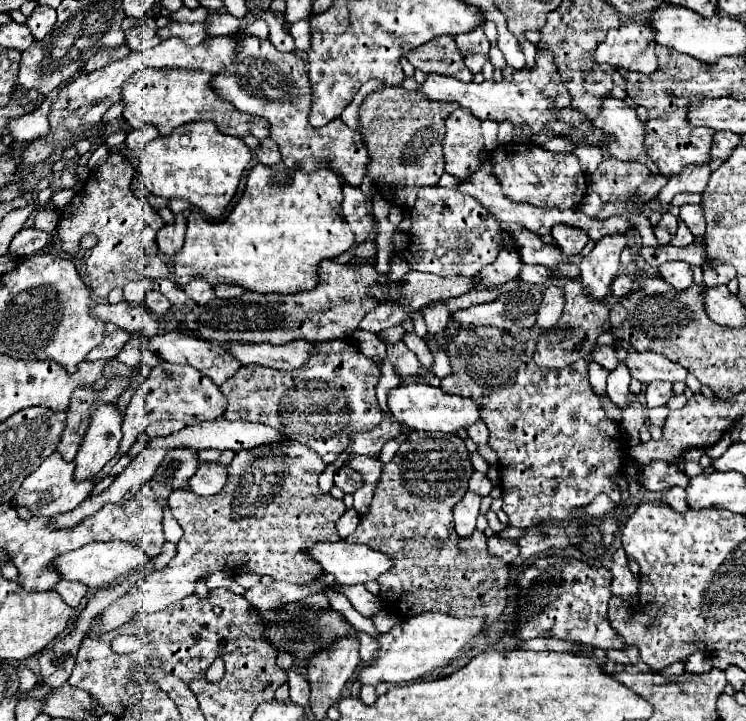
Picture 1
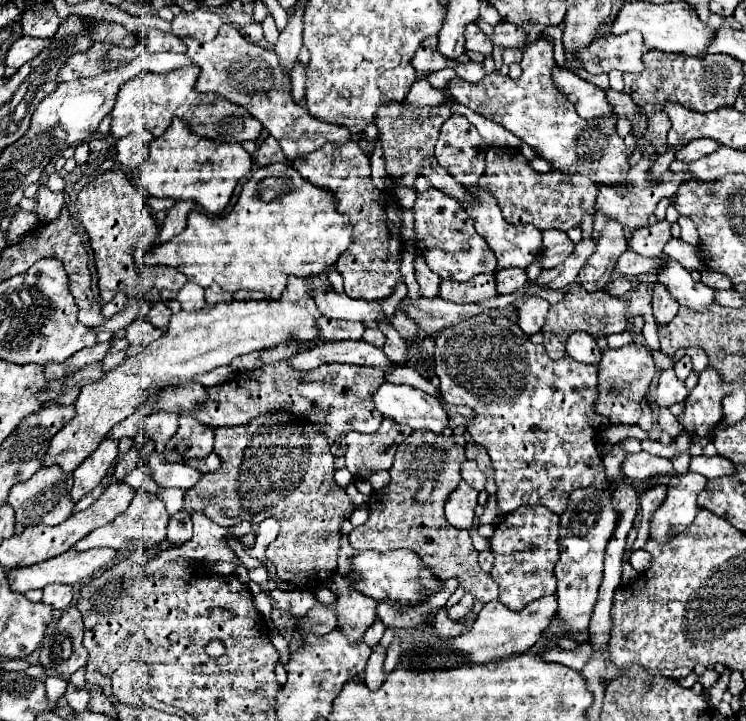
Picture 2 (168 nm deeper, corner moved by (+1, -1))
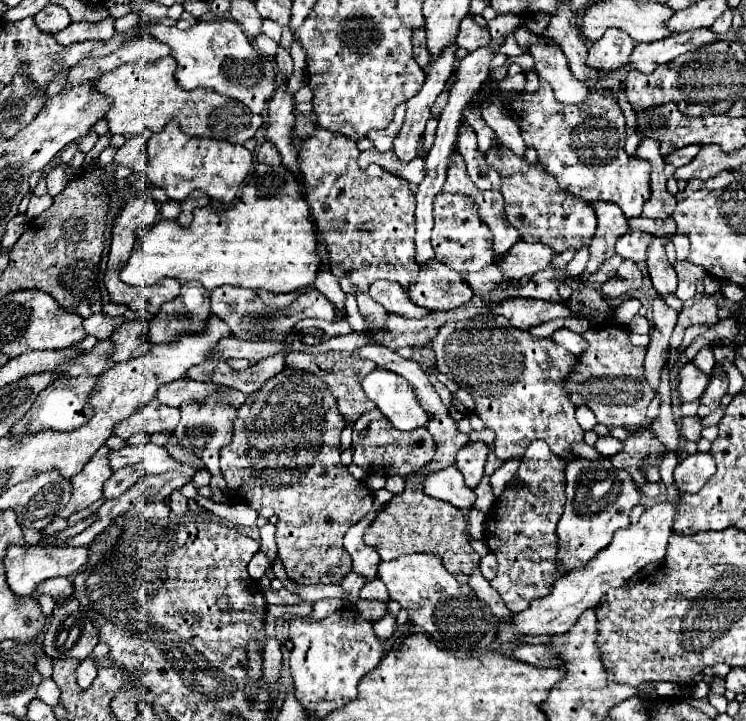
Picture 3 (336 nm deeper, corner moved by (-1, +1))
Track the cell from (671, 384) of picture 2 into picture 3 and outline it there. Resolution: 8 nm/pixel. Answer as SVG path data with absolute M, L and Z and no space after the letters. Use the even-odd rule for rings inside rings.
M685 364L681 368L681 374L677 378L677 388L679 388L679 396L683 402L693 402L697 398L701 398L701 394L705 392L707 384L711 380L711 374L701 372L699 368L695 368L695 364Z

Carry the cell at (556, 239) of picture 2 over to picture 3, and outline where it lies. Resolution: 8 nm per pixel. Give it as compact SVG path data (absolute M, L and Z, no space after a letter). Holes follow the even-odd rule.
M517 242L505 256L497 256L495 262L505 276L505 280L519 282L523 276L531 278L535 272L545 270L557 254L551 248L545 248L541 242Z

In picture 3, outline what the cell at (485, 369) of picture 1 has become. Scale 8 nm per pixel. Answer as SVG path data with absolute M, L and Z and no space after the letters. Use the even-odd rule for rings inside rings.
M479 314L475 318L449 322L439 328L437 338L433 340L433 352L437 358L437 368L441 374L451 376L451 380L473 394L477 404L477 416L485 422L487 428L495 430L495 454L499 458L509 456L523 456L525 448L535 440L541 438L549 444L551 452L563 456L567 462L575 456L569 454L571 444L583 440L583 430L575 420L575 406L565 394L561 378L567 370L573 370L575 356L565 352L565 348L553 344L547 338L535 338L527 330L505 328L503 316L493 314Z

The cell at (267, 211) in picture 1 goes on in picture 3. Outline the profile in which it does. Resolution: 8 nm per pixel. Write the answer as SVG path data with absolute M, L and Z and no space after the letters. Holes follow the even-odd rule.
M257 164L251 180L243 186L241 198L231 208L195 208L193 222L187 228L181 228L177 220L161 220L149 228L135 243L135 250L121 270L121 280L129 286L151 286L161 278L177 280L199 280L207 290L227 286L243 286L251 290L269 290L269 292L293 292L297 288L309 288L319 272L317 260L317 230L311 220L311 212L303 198L301 182L287 172L287 168L277 166L269 168Z

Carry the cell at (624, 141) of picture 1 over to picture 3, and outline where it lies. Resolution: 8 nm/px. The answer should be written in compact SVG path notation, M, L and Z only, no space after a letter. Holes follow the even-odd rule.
M537 42L529 46L529 54L535 60L539 80L553 88L555 100L563 104L581 104L581 100L589 96L589 88L585 88L585 84L571 74L569 62L557 44Z

